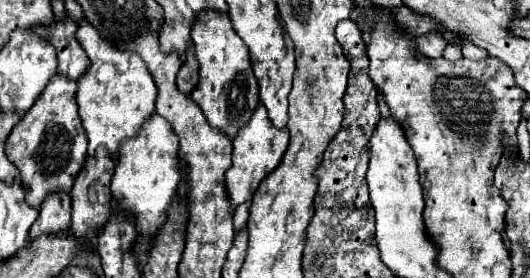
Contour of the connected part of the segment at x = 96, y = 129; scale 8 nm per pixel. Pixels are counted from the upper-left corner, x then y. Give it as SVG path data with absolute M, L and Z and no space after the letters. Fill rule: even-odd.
M83 20L77 28L77 38L87 52L91 66L85 76L79 78L77 86L77 104L79 116L83 120L83 128L89 138L89 154L95 154L99 146L107 148L111 158L119 158L119 148L125 140L135 138L141 132L141 126L155 114L157 88L147 72L145 62L131 52L121 52L109 46L97 32L91 28L87 20ZM117 150L117 152L113 152Z

